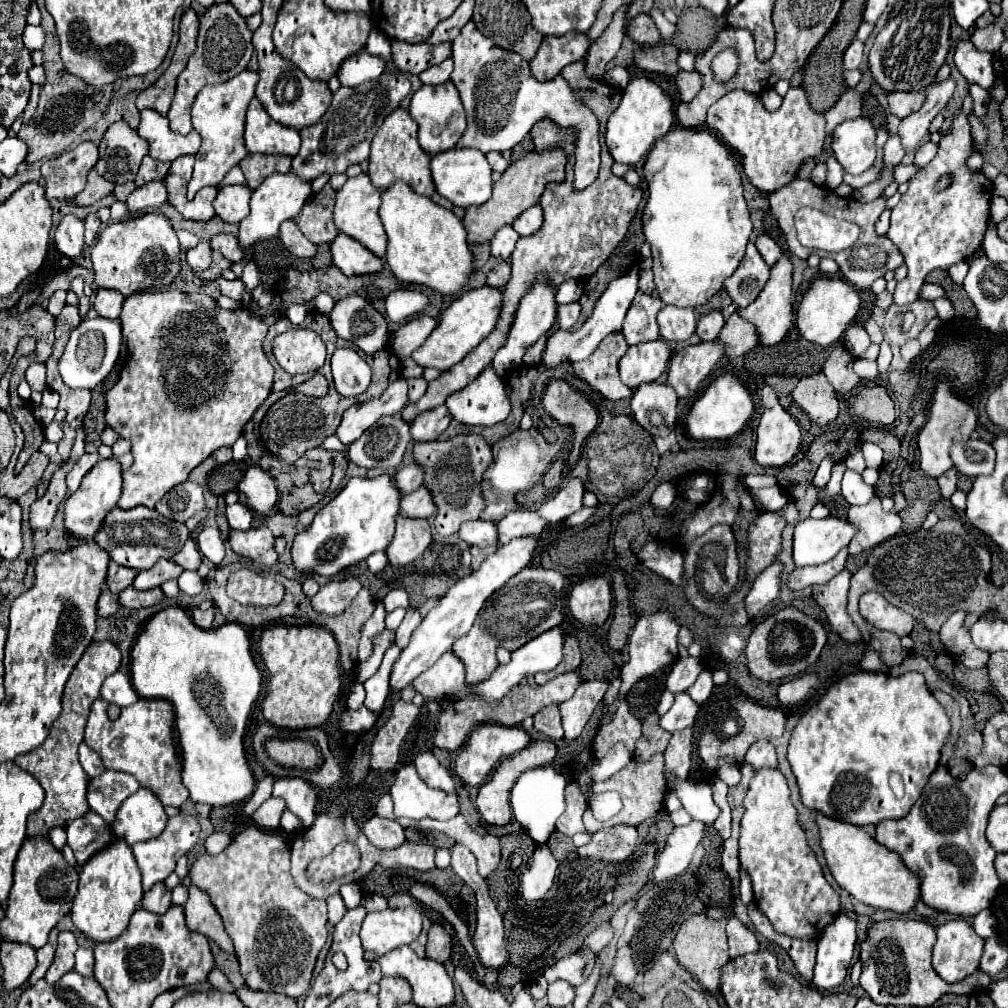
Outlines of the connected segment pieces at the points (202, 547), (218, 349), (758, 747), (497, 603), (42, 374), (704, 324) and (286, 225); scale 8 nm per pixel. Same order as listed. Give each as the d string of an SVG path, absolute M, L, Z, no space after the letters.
M218 526L202 528L196 542L198 542L198 550L204 554L204 558L208 562L212 562L214 566L220 566L220 562L224 560L224 540L220 536Z
M180 290L132 294L124 300L120 320L128 356L120 380L106 392L106 422L132 442L134 464L122 472L124 486L118 508L154 508L170 488L184 482L190 470L216 448L232 446L242 434L244 424L268 398L274 378L274 366L262 352L268 324L250 308L220 310L210 296Z
M758 740L750 746L746 752L746 762L752 764L752 768L762 768L762 766L778 766L776 762L776 752L774 746L768 740Z
M528 566L524 570L520 570L516 576L512 576L500 590L496 590L492 594L492 598L486 602L486 608L480 612L478 620L474 622L472 630L458 638L452 646L452 652L464 662L466 668L466 682L470 684L478 684L478 680L486 680L486 676L490 676L490 672L494 670L496 660L496 648L504 646L510 652L522 644L526 644L528 640L532 640L534 636L540 636L546 630L552 630L556 626L562 624L564 614L562 610L566 608L566 592L564 592L564 576L560 572L554 570L546 570L542 566Z
M32 364L28 370L26 370L26 382L30 384L32 390L46 390L48 384L46 384L46 364Z
M712 310L708 314L704 314L700 320L698 320L698 326L696 326L696 334L700 336L702 342L710 342L710 340L716 340L720 336L720 330L724 326L724 318L718 310Z
M294 220L282 222L278 236L280 236L282 244L298 258L312 258L316 254L316 246L310 244L310 240L306 240L306 236L302 236L302 232L298 232L298 226L294 224Z

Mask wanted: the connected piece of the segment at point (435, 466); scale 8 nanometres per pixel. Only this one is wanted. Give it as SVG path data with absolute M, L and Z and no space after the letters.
M452 436L444 442L414 442L412 448L414 462L424 472L424 486L430 490L432 500L436 504L434 528L436 532L458 532L460 524L466 520L478 518L478 502L480 502L480 482L482 474L490 466L492 450L482 436Z

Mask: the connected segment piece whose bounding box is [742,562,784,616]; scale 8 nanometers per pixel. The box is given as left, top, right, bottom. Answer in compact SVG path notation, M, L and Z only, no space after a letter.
M774 562L770 564L754 582L754 586L748 590L746 598L744 598L744 608L750 612L754 608L754 616L772 600L776 600L780 596L780 588L782 588L782 570L784 564L782 562Z

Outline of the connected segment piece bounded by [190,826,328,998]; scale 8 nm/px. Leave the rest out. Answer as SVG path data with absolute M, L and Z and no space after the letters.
M256 826L244 828L234 834L222 854L200 856L190 868L190 880L202 892L206 892L224 920L224 928L234 940L234 948L240 960L240 974L250 990L278 992L290 998L298 998L308 990L314 964L320 950L326 944L326 902L304 894L290 874L290 846L288 842L270 832L262 832Z

